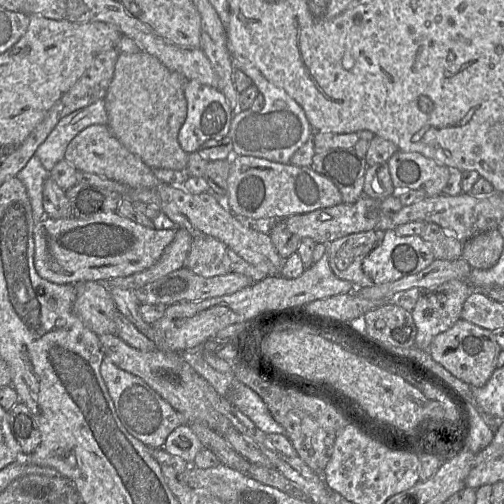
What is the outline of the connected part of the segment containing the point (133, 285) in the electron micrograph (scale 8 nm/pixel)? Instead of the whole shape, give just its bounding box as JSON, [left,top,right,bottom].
[102,228,192,291]

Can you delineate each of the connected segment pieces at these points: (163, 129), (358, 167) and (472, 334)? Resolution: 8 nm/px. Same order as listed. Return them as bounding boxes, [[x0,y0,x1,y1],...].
[[104,50,188,171],[310,148,367,203],[429,318,501,387]]

